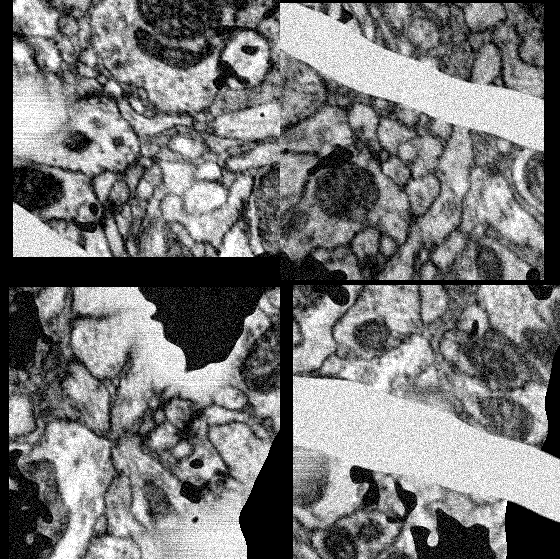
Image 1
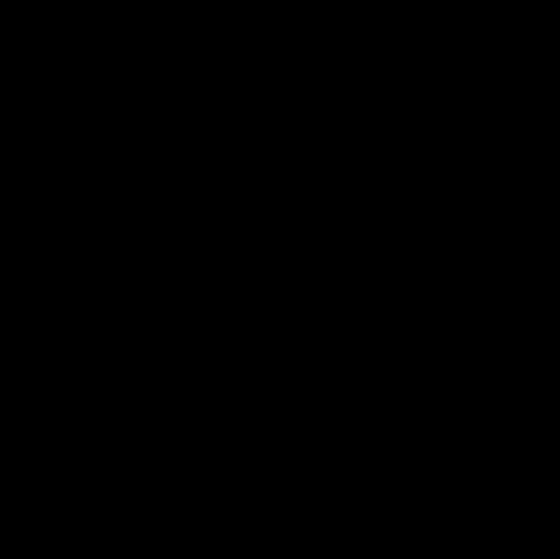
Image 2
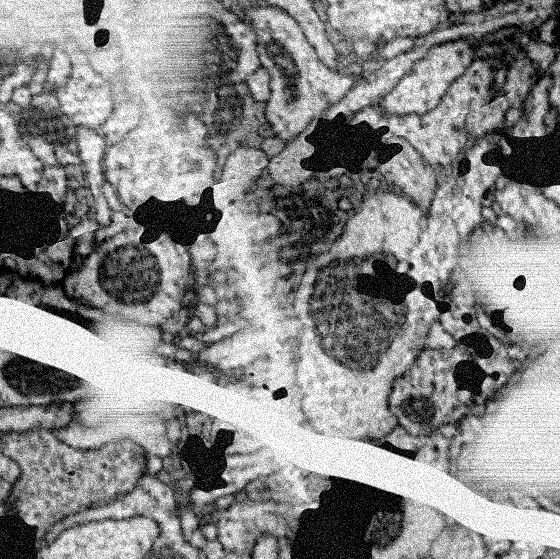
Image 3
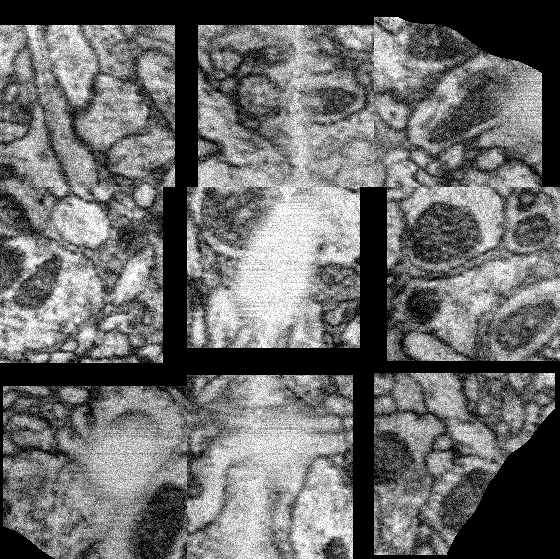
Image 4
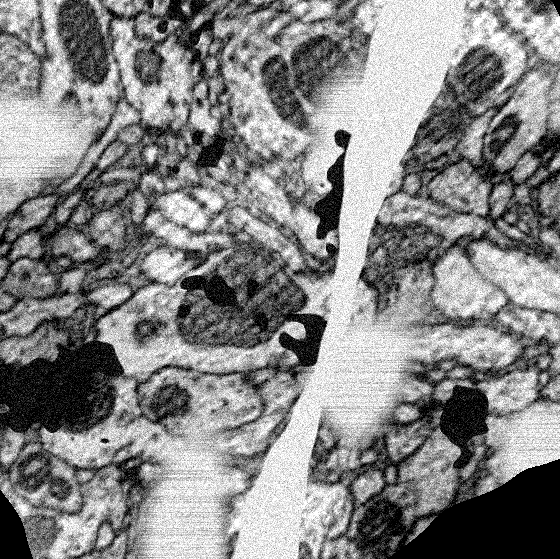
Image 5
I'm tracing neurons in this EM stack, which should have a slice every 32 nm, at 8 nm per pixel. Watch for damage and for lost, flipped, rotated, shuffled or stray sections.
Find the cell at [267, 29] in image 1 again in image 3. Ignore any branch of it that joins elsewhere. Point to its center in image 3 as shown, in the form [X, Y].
[272, 146]

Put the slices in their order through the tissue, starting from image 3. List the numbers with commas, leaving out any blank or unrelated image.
3, 4, 5, 1

